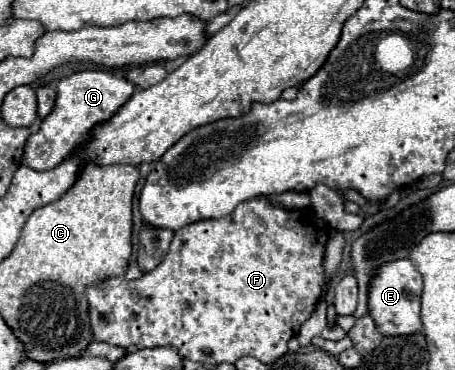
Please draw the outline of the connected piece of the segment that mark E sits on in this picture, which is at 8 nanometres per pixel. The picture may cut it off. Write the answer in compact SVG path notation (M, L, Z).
M395 259L383 263L377 269L377 275L369 283L369 315L375 321L375 327L381 335L413 335L421 331L419 301L421 301L423 281L419 271L409 259Z

